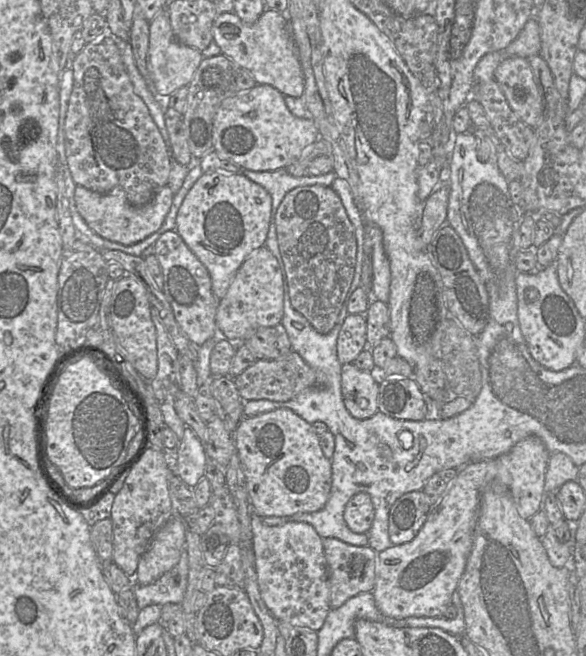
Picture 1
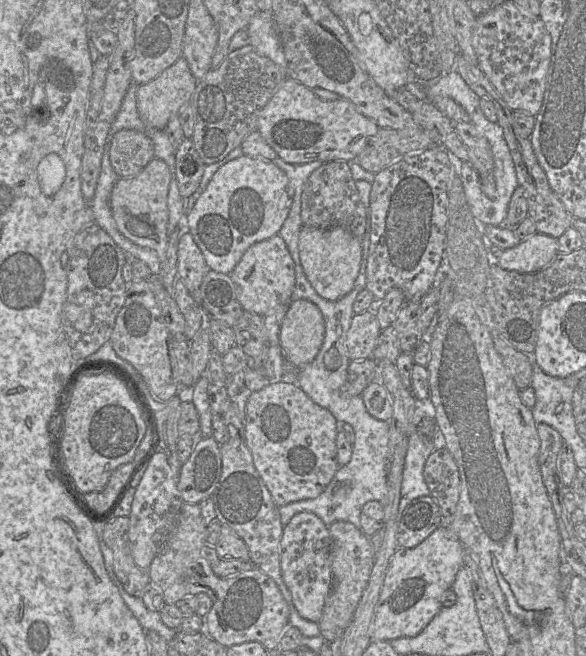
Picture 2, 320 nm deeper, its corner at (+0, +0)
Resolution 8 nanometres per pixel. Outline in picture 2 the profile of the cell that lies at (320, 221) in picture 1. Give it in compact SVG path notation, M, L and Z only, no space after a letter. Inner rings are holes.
M347 161L325 162L309 176L301 194L301 221L303 226L317 229L344 227L362 241L367 231L368 213Z

